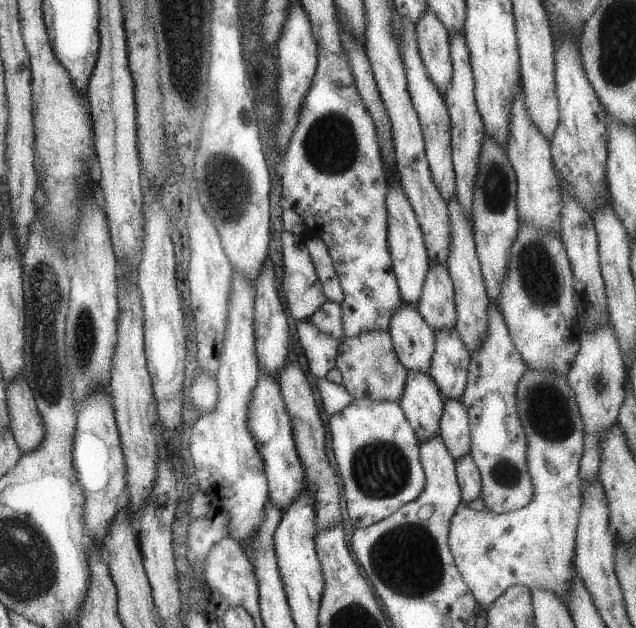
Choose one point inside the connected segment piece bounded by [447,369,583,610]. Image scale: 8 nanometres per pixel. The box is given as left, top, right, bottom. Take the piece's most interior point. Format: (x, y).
(533, 546)

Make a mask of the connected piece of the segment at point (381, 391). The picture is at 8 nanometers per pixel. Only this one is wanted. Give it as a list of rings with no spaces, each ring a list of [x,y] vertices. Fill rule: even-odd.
[[[388,330],[361,332],[356,336],[342,339],[336,348],[335,366],[341,374],[342,385],[353,399],[399,402],[407,372],[395,355]]]

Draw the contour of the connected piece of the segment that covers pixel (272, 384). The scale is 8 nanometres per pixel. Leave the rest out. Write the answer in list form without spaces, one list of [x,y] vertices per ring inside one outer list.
[[[258,370],[257,382],[249,398],[249,408],[246,414],[247,430],[255,442],[255,448],[261,456],[265,478],[268,486],[268,499],[273,506],[279,506],[282,511],[301,494],[306,487],[301,461],[297,456],[295,443],[291,436],[289,415],[285,412],[285,404],[281,398],[279,383],[276,378]]]

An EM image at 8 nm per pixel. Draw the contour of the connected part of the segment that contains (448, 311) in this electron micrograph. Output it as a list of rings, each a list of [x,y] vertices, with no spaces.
[[[429,265],[417,310],[431,330],[453,330],[456,323],[454,292],[446,266]]]

